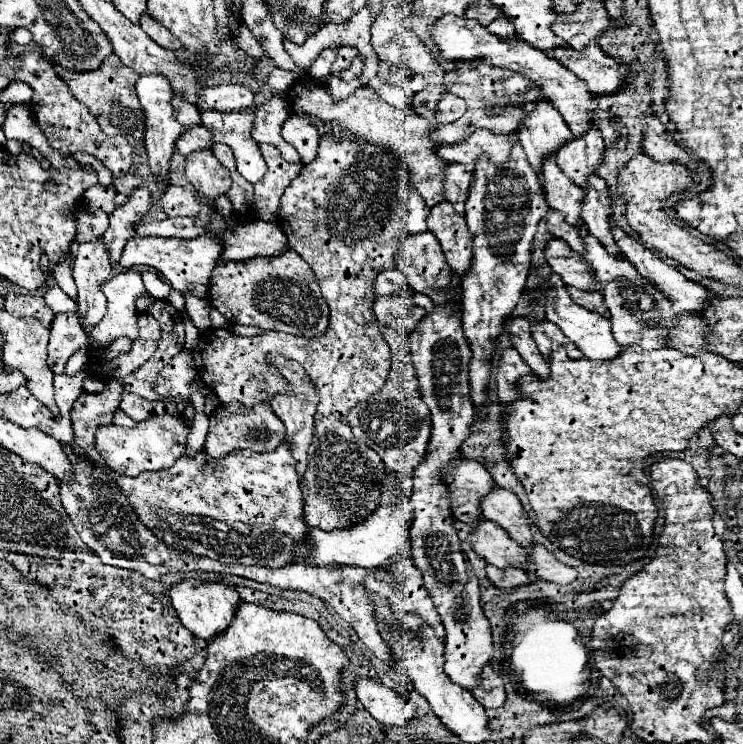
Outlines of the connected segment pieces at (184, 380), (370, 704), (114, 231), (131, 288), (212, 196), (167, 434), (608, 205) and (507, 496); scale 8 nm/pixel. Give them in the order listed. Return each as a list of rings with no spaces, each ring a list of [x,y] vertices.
[[[181,351],[173,357],[171,363],[165,365],[165,369],[155,379],[155,391],[161,397],[173,397],[183,399],[183,423],[191,427],[195,417],[195,407],[191,403],[191,383],[195,381],[195,365],[191,359],[191,351]]]
[[[361,679],[357,681],[355,691],[357,699],[371,713],[371,717],[375,717],[383,725],[407,727],[409,721],[415,719],[415,705],[381,683]]]
[[[145,185],[133,189],[127,203],[109,213],[109,229],[103,235],[105,247],[111,253],[111,263],[117,265],[125,243],[135,237],[135,227],[145,219],[151,209],[151,191]]]
[[[125,271],[111,279],[107,279],[103,285],[103,295],[107,297],[107,313],[103,321],[91,331],[91,345],[93,341],[107,347],[117,337],[131,337],[137,339],[137,311],[135,311],[135,299],[145,293],[143,281],[139,271]]]
[[[201,149],[187,157],[185,175],[195,191],[209,201],[215,201],[219,195],[227,193],[231,187],[231,177],[227,169],[217,161],[211,149]]]
[[[163,415],[163,417],[151,417],[143,423],[137,423],[137,427],[101,427],[97,429],[97,451],[103,457],[105,465],[119,473],[135,477],[141,471],[161,471],[175,465],[175,461],[183,455],[185,443],[187,443],[189,429],[183,427],[179,417]]]
[[[599,175],[589,177],[589,185],[583,191],[585,191],[583,223],[587,225],[589,233],[605,245],[607,253],[619,253],[619,247],[615,245],[615,239],[611,237],[613,203],[611,203],[605,181]]]
[[[501,487],[493,489],[481,501],[481,513],[489,521],[495,521],[499,527],[503,527],[515,541],[519,541],[519,545],[531,547],[535,543],[531,519],[515,493]]]

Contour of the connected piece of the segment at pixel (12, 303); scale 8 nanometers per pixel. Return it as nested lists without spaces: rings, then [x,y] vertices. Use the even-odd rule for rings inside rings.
[[[9,293],[3,303],[3,309],[7,309],[13,317],[35,317],[47,329],[51,327],[51,321],[53,321],[53,311],[47,307],[47,303],[41,297],[35,297],[35,295]]]

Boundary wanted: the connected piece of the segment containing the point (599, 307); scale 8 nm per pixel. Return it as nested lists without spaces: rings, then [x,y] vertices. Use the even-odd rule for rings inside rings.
[[[567,287],[569,295],[573,297],[573,301],[589,311],[595,311],[595,313],[601,313],[603,317],[609,317],[607,313],[607,305],[603,301],[603,295],[601,293],[587,293],[587,291],[579,291],[579,289],[573,289],[573,287]]]

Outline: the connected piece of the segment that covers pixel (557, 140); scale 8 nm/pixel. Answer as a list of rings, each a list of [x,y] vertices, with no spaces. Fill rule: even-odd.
[[[541,101],[535,103],[533,113],[525,117],[517,135],[543,185],[543,157],[555,157],[559,145],[567,145],[573,137],[567,123],[551,103]]]

